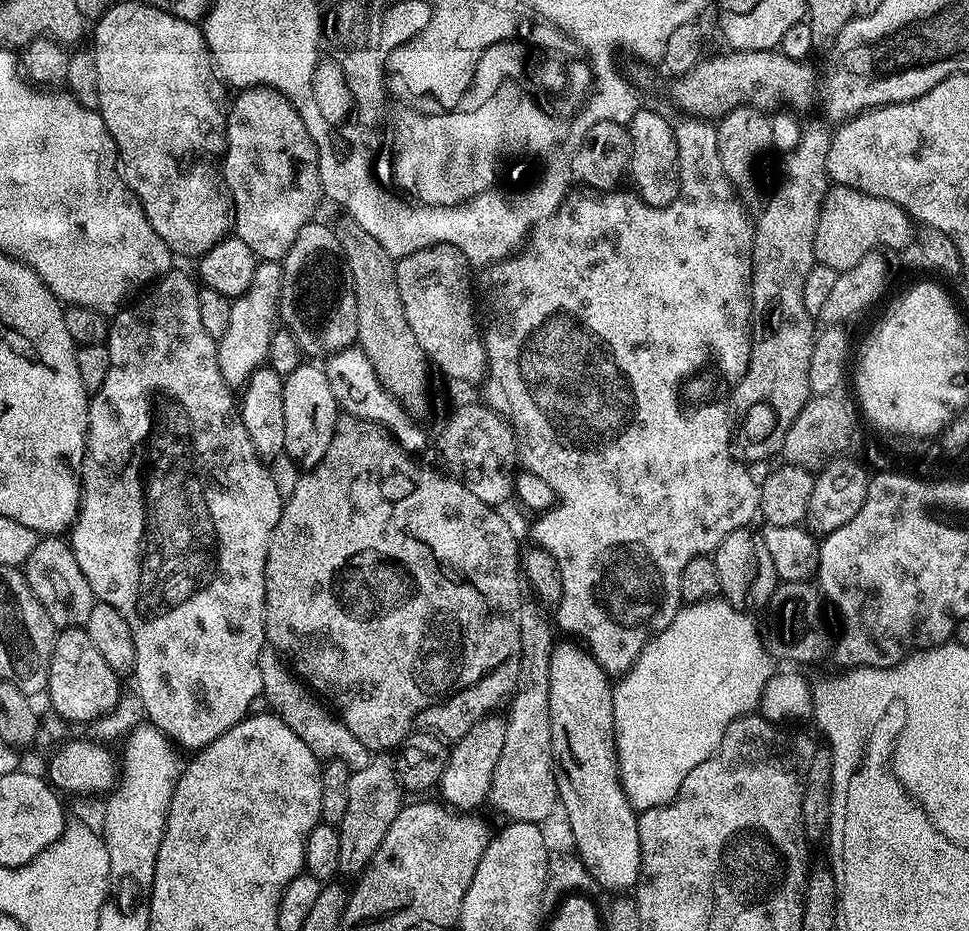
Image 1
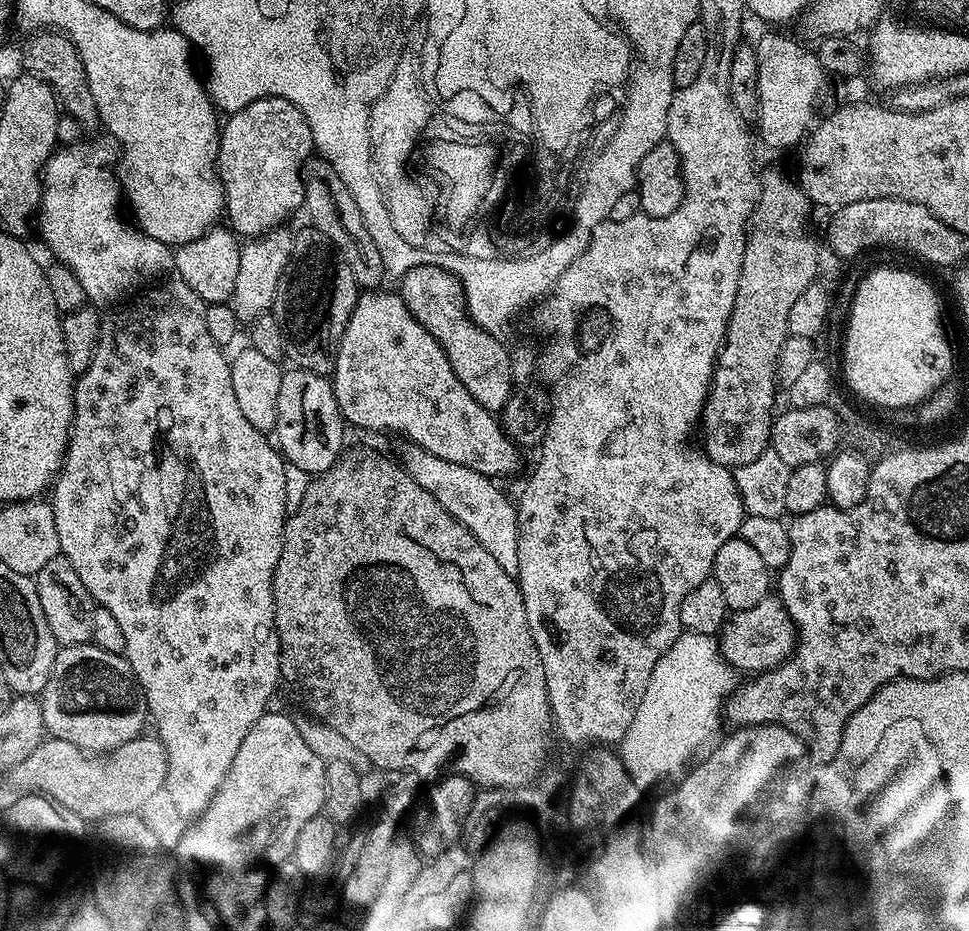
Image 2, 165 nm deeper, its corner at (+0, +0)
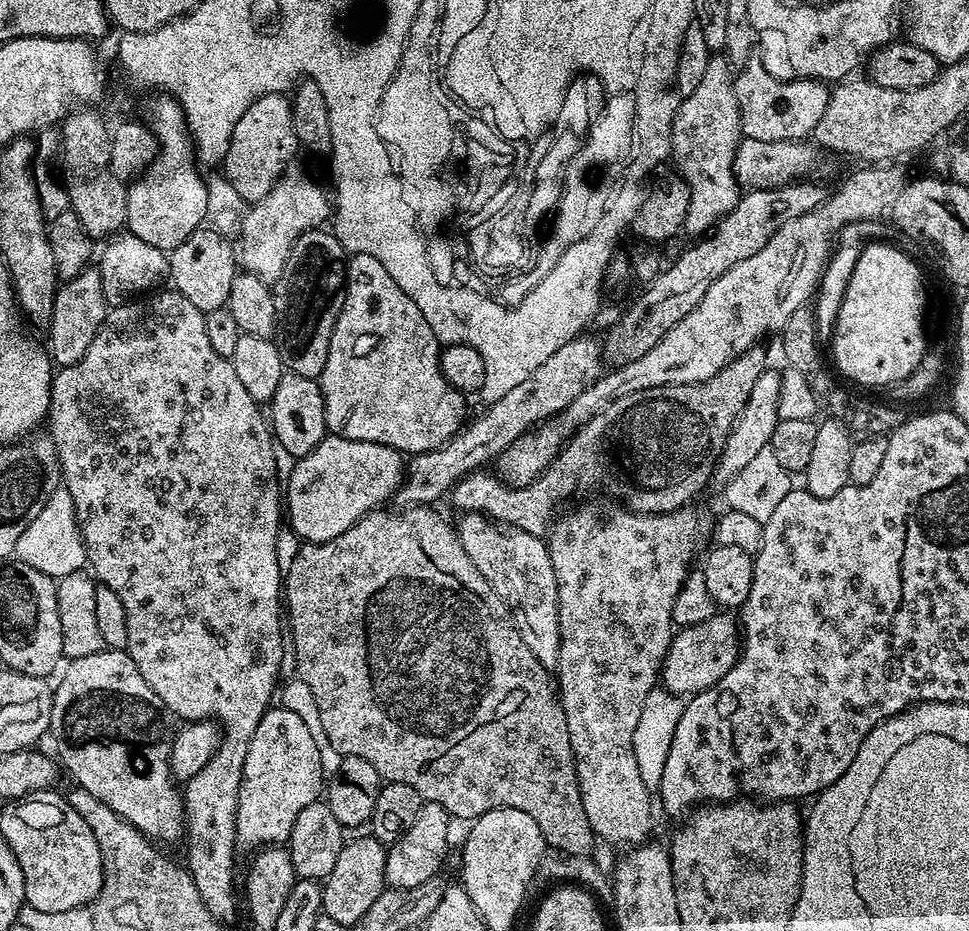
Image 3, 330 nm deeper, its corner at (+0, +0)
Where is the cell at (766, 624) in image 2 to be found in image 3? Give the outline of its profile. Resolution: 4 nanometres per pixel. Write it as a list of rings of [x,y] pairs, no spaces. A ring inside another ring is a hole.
[[[717,614],[698,626],[681,628],[673,635],[672,645],[664,659],[662,684],[669,692],[695,694],[719,684],[721,678],[736,664],[742,651],[738,620],[732,614]]]

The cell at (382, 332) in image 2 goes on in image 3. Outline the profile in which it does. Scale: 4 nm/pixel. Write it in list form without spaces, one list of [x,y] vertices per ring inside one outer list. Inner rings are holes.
[[[355,253],[346,264],[346,283],[344,285],[342,310],[334,322],[334,334],[330,334],[330,350],[326,354],[326,366],[318,378],[322,398],[324,399],[324,413],[326,414],[328,432],[333,436],[341,436],[351,440],[388,444],[401,454],[429,452],[435,448],[441,448],[451,436],[456,435],[466,424],[466,419],[464,420],[465,393],[456,389],[443,376],[442,366],[440,365],[441,351],[441,342],[434,334],[434,330],[430,330],[430,322],[426,322],[426,318],[422,318],[422,310],[418,310],[418,306],[414,306],[410,294],[406,294],[406,290],[402,290],[402,286],[398,286],[398,282],[394,282],[394,278],[390,278],[390,274],[386,274],[382,262],[378,262],[378,258],[370,258],[370,254]]]

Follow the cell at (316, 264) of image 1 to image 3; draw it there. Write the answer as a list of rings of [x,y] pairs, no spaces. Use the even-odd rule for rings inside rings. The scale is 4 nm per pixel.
[[[323,227],[302,233],[286,258],[282,274],[271,285],[276,315],[274,337],[287,371],[316,380],[326,366],[330,334],[342,310],[346,283],[346,253],[335,231]]]

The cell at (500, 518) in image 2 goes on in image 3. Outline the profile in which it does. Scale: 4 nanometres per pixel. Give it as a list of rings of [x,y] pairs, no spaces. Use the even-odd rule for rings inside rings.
[[[465,512],[459,518],[458,535],[466,554],[470,554],[470,562],[478,566],[482,578],[490,582],[508,605],[522,642],[530,646],[530,654],[534,654],[544,668],[555,669],[560,649],[558,586],[547,543],[539,536],[521,532],[519,528],[505,530],[482,512]]]

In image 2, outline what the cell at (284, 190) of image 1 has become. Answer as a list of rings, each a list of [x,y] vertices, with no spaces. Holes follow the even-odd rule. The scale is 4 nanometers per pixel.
[[[262,98],[258,102],[250,102],[242,110],[231,113],[223,121],[220,133],[220,149],[216,155],[216,166],[220,173],[220,181],[224,183],[224,199],[226,201],[226,220],[231,231],[244,238],[255,238],[279,228],[285,223],[291,212],[300,212],[304,202],[304,179],[302,170],[308,157],[313,155],[314,145],[310,126],[306,118],[286,98]]]

